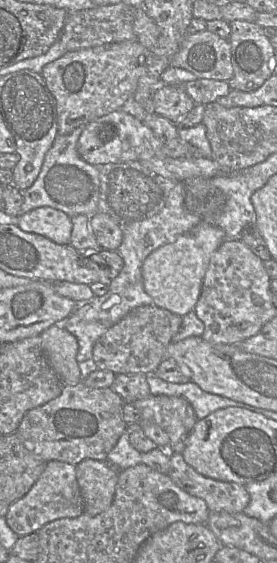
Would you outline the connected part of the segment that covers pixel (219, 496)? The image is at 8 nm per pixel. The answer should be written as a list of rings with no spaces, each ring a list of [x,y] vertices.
[[[182,453],[170,454],[167,475],[189,495],[203,499],[210,512],[242,513],[250,502],[244,486],[204,477],[185,462]]]

